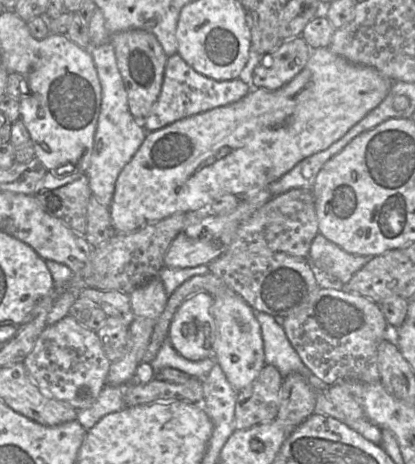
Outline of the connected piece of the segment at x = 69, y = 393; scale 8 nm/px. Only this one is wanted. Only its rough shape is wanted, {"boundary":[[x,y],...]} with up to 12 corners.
{"boundary":[[73,317],[46,325],[23,364],[36,385],[90,408],[111,361]]}

